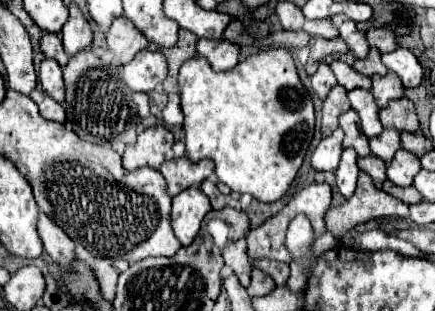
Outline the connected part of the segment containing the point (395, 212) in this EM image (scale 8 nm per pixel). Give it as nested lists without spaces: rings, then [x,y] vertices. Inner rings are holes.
[[[360,173],[356,193],[338,209],[326,213],[326,229],[340,241],[358,223],[366,223],[376,217],[408,217],[408,205],[382,189],[378,189],[368,173]]]

